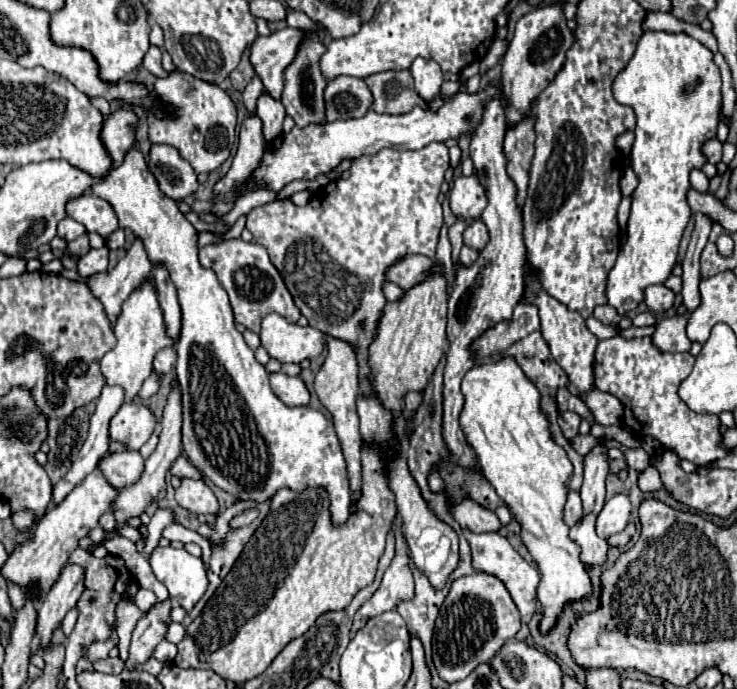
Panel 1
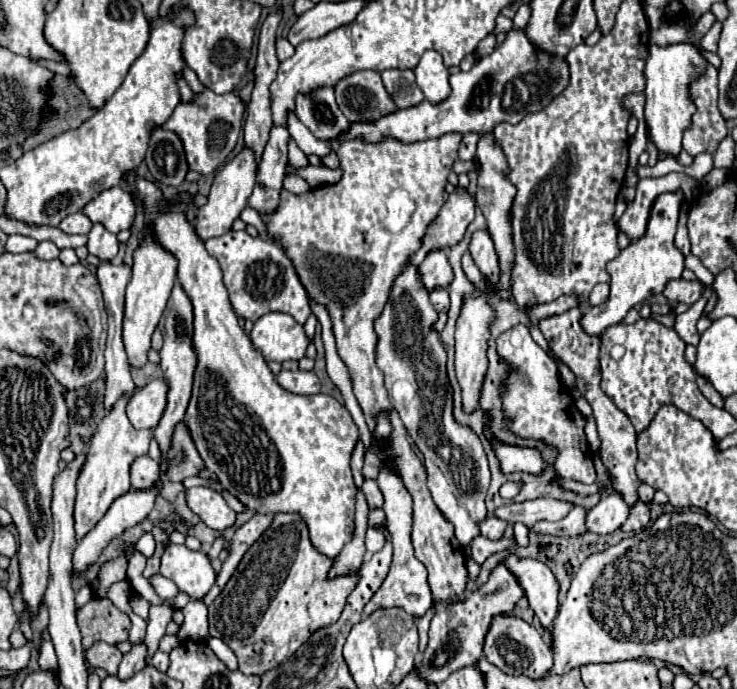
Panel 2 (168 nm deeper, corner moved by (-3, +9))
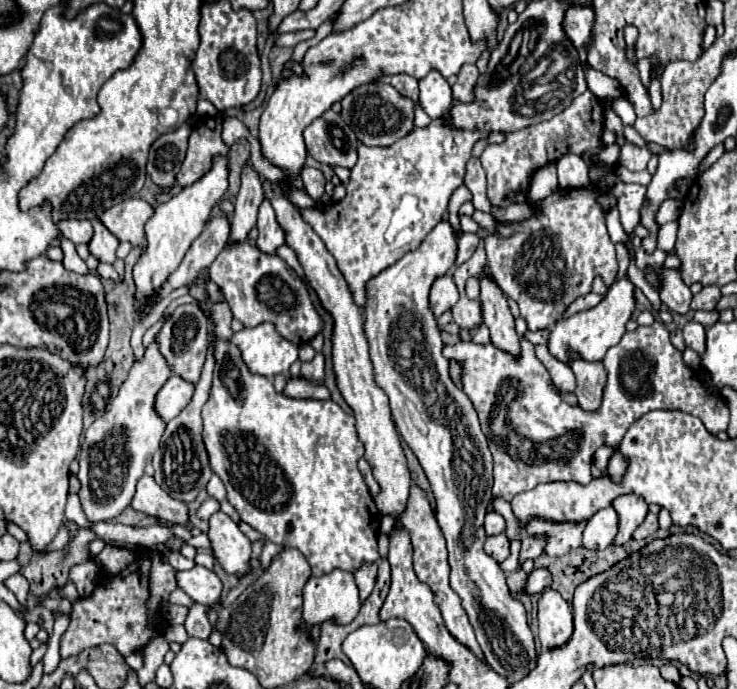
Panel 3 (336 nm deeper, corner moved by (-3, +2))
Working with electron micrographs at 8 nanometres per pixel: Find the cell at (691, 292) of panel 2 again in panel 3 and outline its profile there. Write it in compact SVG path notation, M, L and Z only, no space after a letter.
M705 286L697 296L693 296L691 310L715 310L719 298L721 298L719 286Z

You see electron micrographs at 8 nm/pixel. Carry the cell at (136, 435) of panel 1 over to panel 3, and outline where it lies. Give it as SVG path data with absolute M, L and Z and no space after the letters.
M173 374L157 394L157 402L155 402L157 414L165 422L173 420L189 404L189 398L193 396L193 390L195 390L195 384L185 382L181 376Z

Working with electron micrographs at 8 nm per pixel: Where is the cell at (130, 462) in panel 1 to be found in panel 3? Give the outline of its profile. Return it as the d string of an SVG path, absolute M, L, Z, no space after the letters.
M143 476L137 482L137 492L133 496L131 508L143 514L159 516L171 524L187 526L189 524L189 508L185 502L173 500L169 494L165 494L157 482L151 476Z

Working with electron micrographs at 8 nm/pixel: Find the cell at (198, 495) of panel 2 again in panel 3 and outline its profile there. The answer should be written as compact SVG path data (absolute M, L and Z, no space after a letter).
M221 510L209 518L209 540L213 544L213 554L219 566L227 574L233 574L235 578L251 574L251 542L239 530L239 526Z

